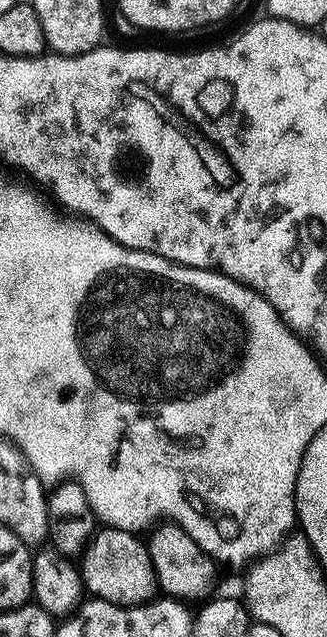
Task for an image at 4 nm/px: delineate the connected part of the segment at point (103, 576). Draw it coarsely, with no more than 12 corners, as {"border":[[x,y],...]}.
{"border":[[99,528],[81,556],[85,592],[145,605],[159,592],[147,542]]}

